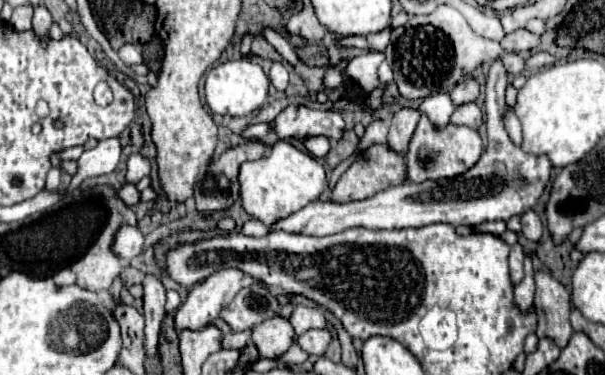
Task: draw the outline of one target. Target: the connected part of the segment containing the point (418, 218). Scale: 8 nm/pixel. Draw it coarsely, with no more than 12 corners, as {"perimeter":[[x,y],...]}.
{"perimeter":[[507,71],[487,75],[487,149],[453,179],[311,201],[241,233],[509,221],[541,199],[551,161],[503,125]]}

